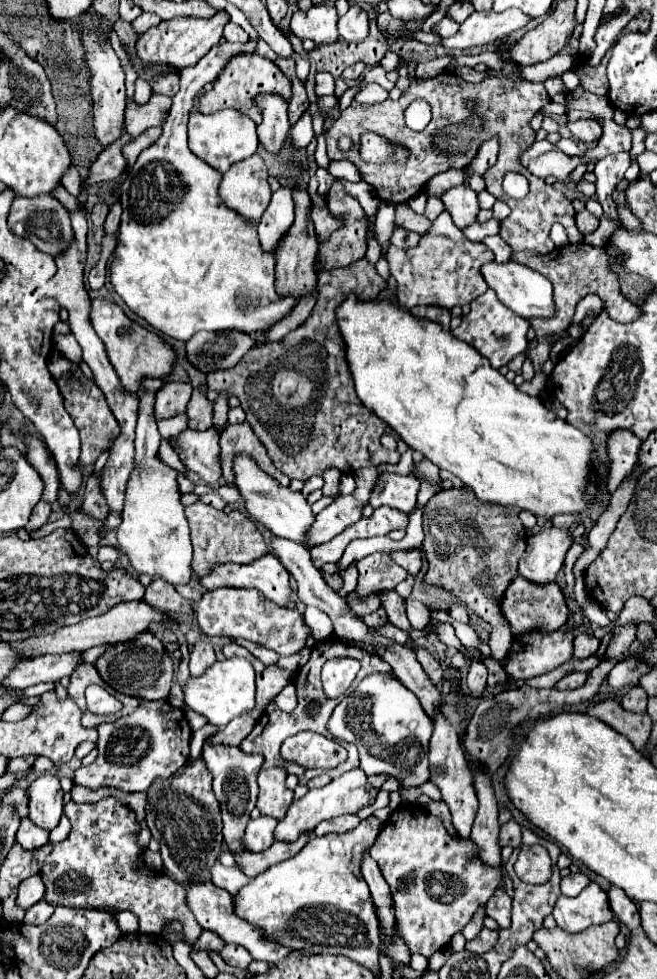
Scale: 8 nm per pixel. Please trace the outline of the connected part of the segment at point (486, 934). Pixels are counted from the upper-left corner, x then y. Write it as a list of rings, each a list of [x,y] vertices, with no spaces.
[[[482,928],[474,940],[466,942],[466,950],[472,954],[482,954],[482,952],[488,952],[496,944],[496,940],[498,940],[498,930]]]

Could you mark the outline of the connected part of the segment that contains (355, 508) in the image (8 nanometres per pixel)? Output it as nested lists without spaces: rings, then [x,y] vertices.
[[[376,468],[358,470],[356,472],[356,492],[352,496],[340,496],[328,508],[324,508],[316,516],[314,524],[310,526],[310,534],[306,534],[306,542],[310,542],[310,546],[326,544],[334,536],[342,534],[344,528],[358,522],[360,508],[370,498],[374,478],[376,478]]]

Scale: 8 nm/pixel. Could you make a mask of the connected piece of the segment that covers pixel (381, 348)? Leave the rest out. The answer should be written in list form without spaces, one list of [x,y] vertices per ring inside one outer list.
[[[346,298],[346,302],[338,304],[336,310],[336,318],[338,318],[338,328],[346,346],[346,362],[350,366],[350,374],[354,380],[354,390],[358,400],[362,402],[362,406],[366,406],[372,414],[376,414],[378,418],[382,418],[382,422],[386,422],[412,450],[422,452],[430,462],[434,462],[438,468],[452,472],[454,476],[458,476],[468,488],[474,490],[476,498],[482,502],[494,502],[494,504],[516,504],[522,510],[532,512],[534,516],[542,516],[542,518],[552,518],[554,514],[560,512],[570,512],[570,514],[582,514],[586,510],[590,510],[592,504],[584,504],[582,494],[584,488],[590,482],[590,472],[592,472],[592,442],[586,434],[582,434],[578,428],[568,426],[564,420],[558,420],[554,416],[554,412],[546,410],[544,404],[538,398],[532,398],[524,392],[520,392],[512,382],[508,382],[498,370],[494,370],[488,362],[486,356],[478,354],[474,350],[474,346],[470,346],[468,342],[462,342],[458,338],[452,336],[452,332],[442,330],[442,326],[438,326],[436,322],[426,322],[426,318],[414,318],[410,314],[410,310],[402,310],[398,306],[394,306],[388,300],[374,300],[374,302],[358,302],[358,298]]]

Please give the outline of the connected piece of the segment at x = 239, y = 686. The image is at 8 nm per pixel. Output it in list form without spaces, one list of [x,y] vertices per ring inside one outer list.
[[[228,658],[222,662],[214,662],[214,666],[210,666],[210,670],[206,670],[206,674],[186,680],[186,684],[182,688],[184,704],[194,712],[204,714],[210,724],[216,724],[222,728],[232,718],[254,708],[254,696],[256,696],[254,678],[256,678],[254,668],[244,658]]]

